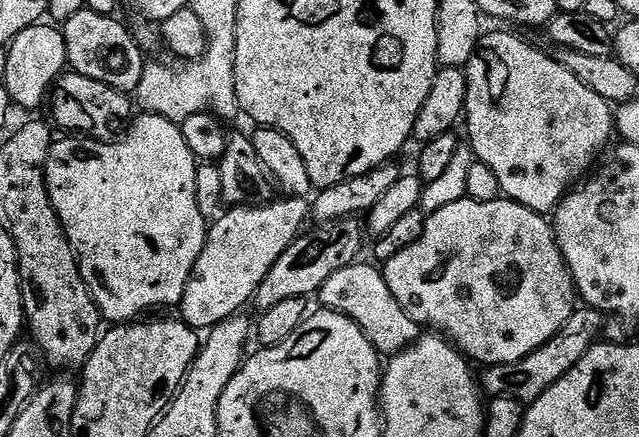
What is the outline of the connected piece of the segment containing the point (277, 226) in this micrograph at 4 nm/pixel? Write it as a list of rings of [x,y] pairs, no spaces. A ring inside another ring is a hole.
[[[287,196],[259,205],[234,205],[227,208],[210,226],[207,243],[195,262],[191,279],[183,293],[183,301],[178,304],[181,320],[192,330],[208,331],[239,314],[247,302],[255,298],[255,293],[273,267],[274,262],[299,238],[303,225],[310,217],[310,203],[301,196]]]

